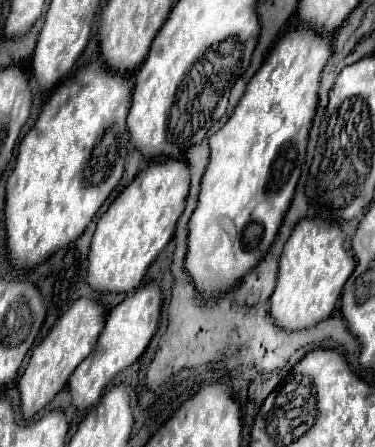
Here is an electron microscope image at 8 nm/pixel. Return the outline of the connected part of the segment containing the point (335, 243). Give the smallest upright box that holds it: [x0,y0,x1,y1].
[271,218,355,330]

